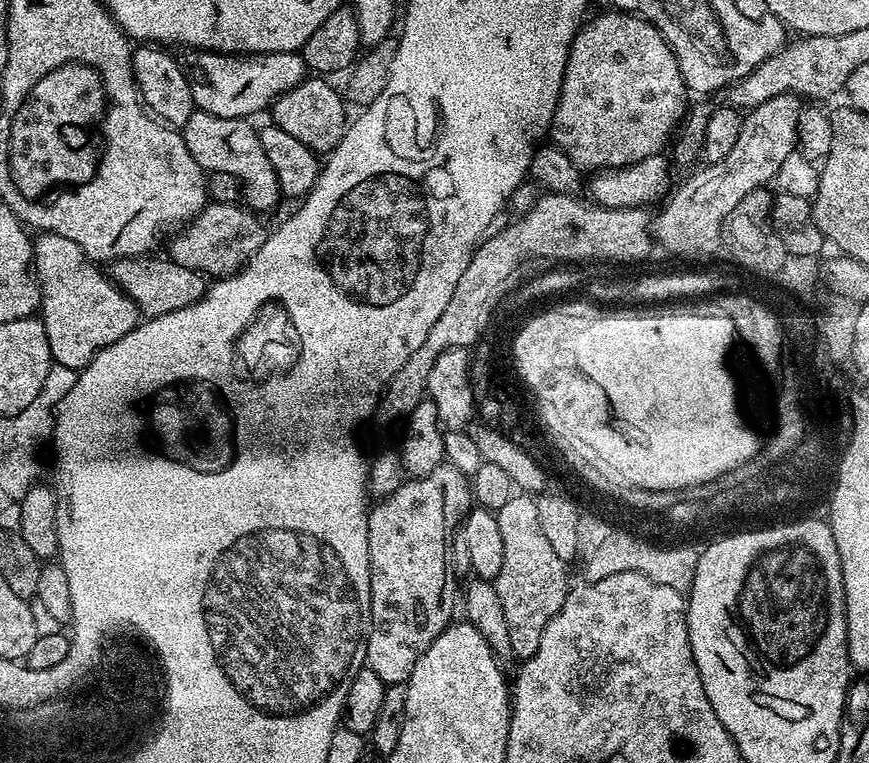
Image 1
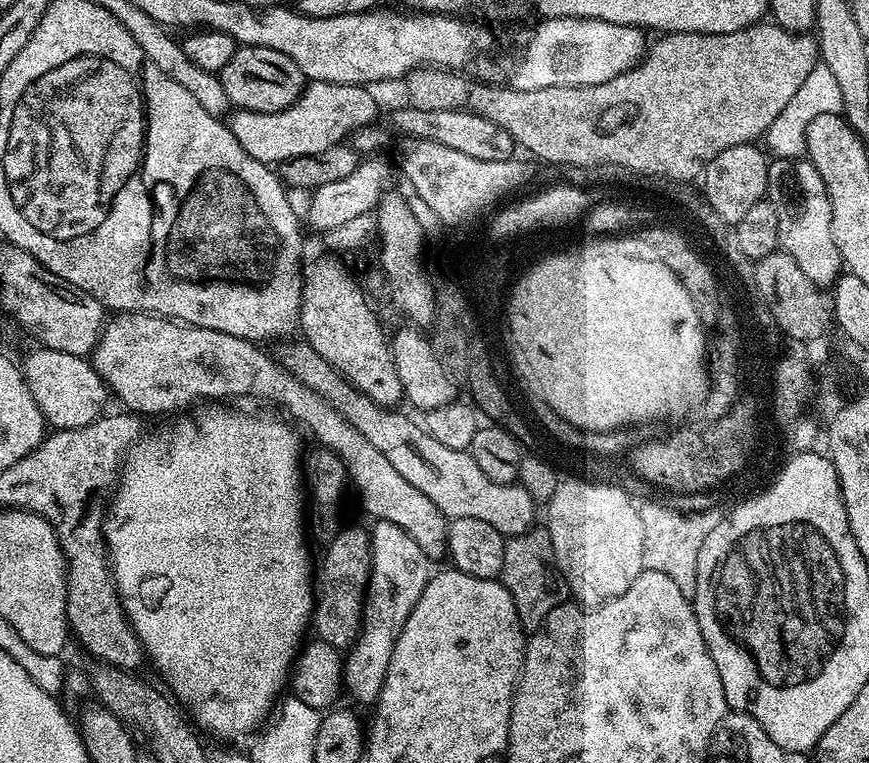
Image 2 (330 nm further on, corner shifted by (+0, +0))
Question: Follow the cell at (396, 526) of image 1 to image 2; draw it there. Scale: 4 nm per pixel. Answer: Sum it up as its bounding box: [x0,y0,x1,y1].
[310,527,372,650]

